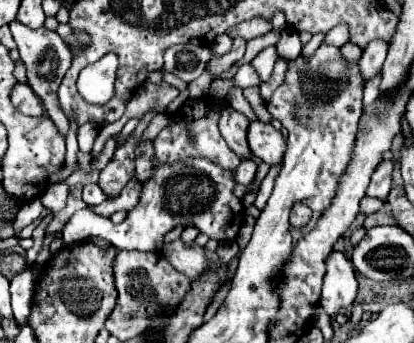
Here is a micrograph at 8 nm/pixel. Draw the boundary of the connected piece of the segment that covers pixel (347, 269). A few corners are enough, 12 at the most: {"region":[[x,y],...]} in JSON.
{"region":[[326,258],[320,305],[332,316],[350,308],[358,284],[352,262]]}

